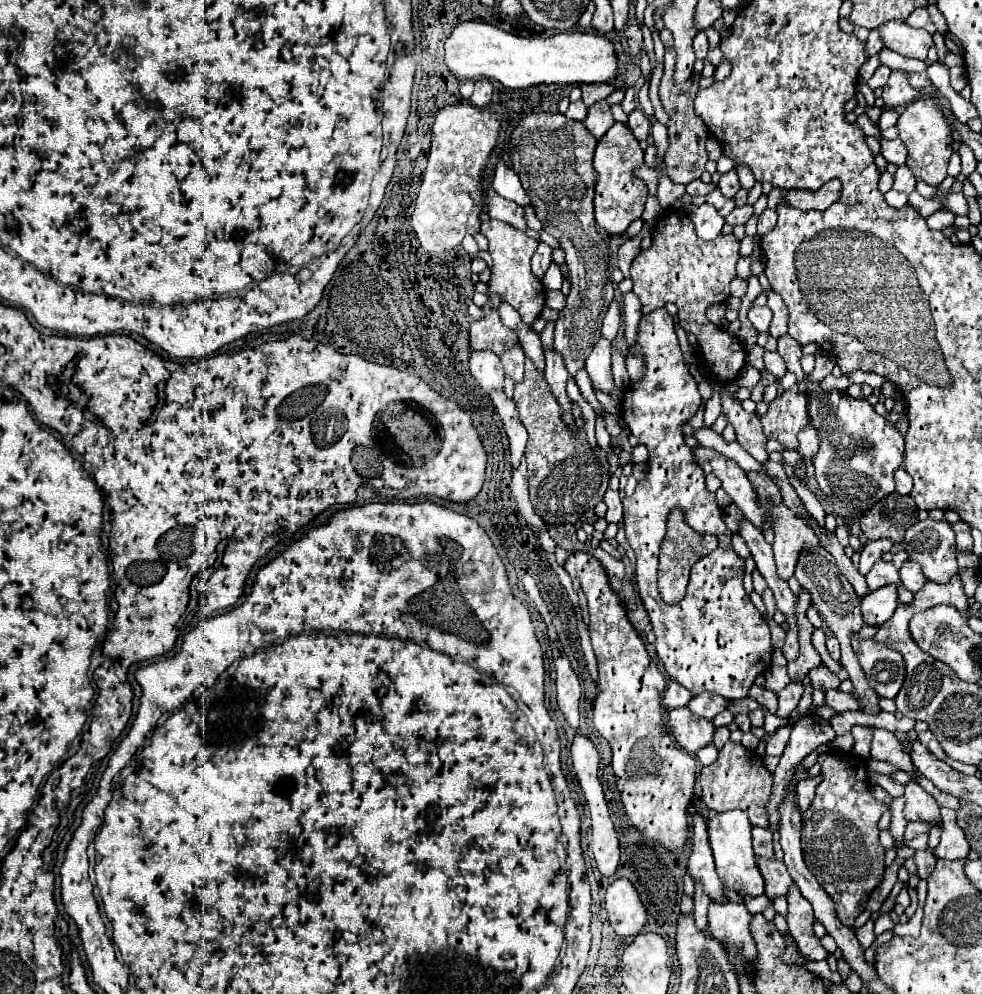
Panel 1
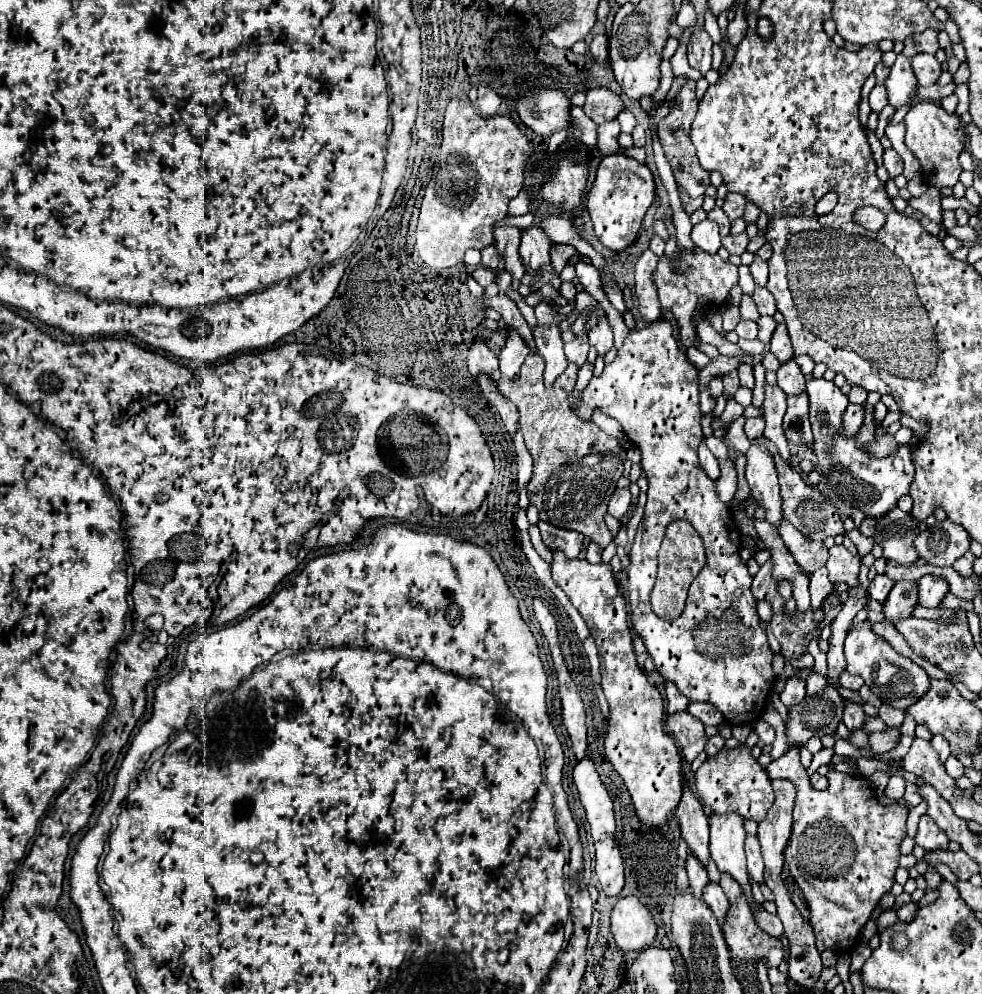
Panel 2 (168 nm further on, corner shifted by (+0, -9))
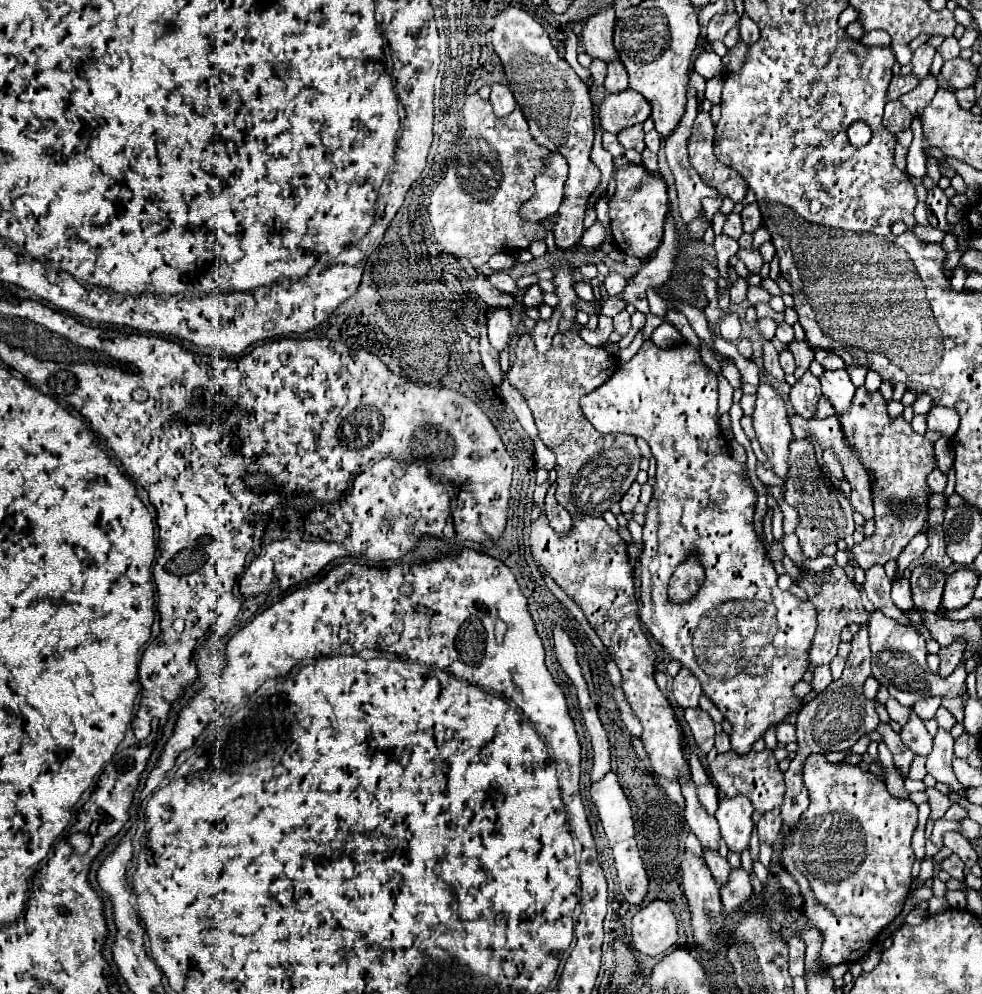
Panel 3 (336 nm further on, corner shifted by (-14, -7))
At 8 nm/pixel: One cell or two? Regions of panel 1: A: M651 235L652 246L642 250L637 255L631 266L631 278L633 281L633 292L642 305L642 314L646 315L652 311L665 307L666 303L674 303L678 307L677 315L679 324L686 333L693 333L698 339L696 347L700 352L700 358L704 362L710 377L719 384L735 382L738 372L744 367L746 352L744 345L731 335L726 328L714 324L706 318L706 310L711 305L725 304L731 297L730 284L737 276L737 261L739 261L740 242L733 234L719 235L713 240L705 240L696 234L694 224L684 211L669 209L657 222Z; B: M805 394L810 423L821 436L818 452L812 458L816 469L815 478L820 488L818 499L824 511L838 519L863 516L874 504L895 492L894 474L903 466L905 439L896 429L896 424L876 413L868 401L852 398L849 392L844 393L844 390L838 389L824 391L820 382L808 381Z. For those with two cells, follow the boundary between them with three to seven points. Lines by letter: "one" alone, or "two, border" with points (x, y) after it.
A: one
B: one

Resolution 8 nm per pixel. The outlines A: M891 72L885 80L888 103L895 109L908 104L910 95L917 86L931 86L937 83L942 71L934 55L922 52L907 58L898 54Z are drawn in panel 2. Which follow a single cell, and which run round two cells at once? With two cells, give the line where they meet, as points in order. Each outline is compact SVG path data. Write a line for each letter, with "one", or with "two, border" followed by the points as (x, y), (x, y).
A: two, border (909, 58), (909, 64), (918, 85)

